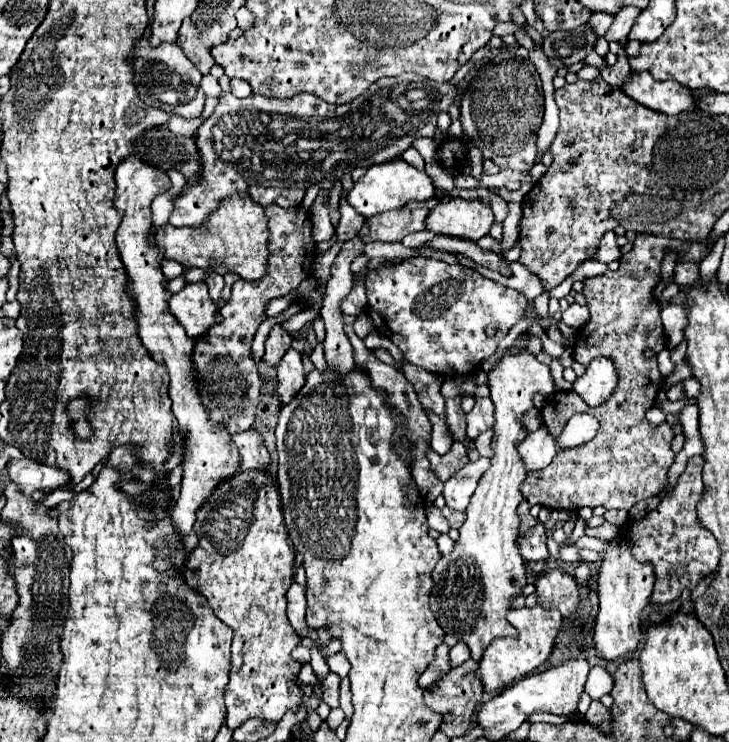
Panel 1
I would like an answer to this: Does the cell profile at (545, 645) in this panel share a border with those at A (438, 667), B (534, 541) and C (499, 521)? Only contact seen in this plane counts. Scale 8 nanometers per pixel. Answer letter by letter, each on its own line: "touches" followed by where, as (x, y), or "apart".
A: apart
B: apart
C: touches (502, 637)

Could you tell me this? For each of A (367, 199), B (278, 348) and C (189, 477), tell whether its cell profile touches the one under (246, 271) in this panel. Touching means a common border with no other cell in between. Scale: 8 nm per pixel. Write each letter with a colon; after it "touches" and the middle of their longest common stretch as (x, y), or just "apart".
A: apart
B: apart
C: touches (161, 249)

